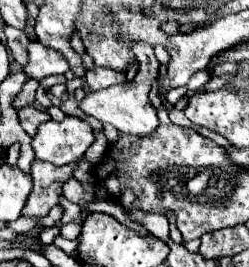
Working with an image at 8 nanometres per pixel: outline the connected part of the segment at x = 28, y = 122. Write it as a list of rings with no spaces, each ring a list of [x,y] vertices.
[[[25,106],[23,110],[19,110],[19,122],[23,126],[23,130],[29,134],[29,136],[35,136],[37,132],[37,126],[41,122],[47,122],[49,120],[49,114],[47,112],[41,112],[33,106]]]

